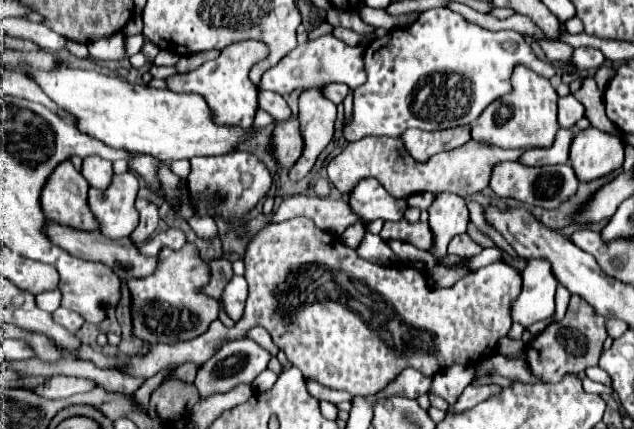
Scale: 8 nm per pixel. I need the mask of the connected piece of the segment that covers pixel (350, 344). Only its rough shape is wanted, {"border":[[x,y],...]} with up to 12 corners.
{"border":[[297,216],[247,246],[243,318],[125,358],[201,366],[263,326],[305,378],[375,396],[495,352],[521,274],[437,290]]}

